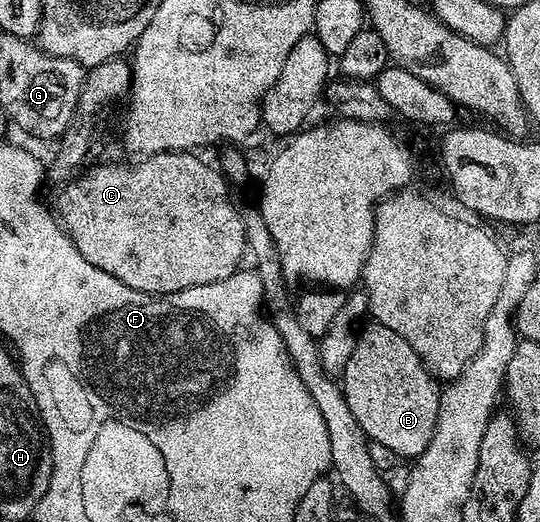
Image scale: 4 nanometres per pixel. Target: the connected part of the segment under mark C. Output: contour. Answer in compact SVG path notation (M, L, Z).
M161 151L140 158L140 163L103 163L84 170L62 188L58 218L89 265L105 269L129 289L150 295L168 295L193 285L225 281L240 270L239 262L247 251L247 230L240 208L235 208L231 200L232 188L222 170L211 168L197 156L189 151Z

